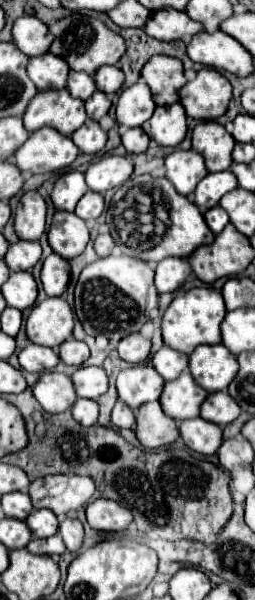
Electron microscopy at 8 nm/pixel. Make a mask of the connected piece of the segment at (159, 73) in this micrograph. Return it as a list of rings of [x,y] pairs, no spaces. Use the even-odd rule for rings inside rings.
[[[153,56],[141,70],[143,80],[151,88],[157,106],[169,106],[179,100],[179,88],[187,84],[181,62],[169,56]]]

